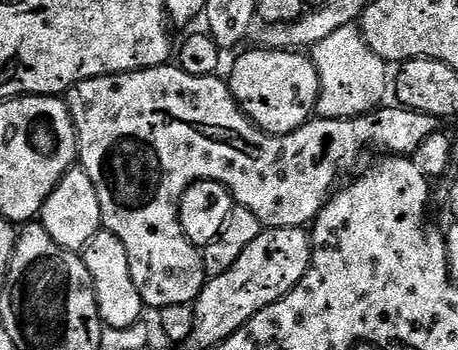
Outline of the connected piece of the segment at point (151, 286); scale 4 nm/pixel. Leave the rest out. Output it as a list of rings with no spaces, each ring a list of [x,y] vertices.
[[[167,63],[155,69],[140,69],[136,73],[112,73],[105,77],[81,81],[73,85],[69,93],[65,94],[64,97],[76,127],[80,168],[88,175],[88,179],[92,179],[92,187],[96,187],[96,199],[100,199],[102,228],[107,229],[112,235],[116,235],[116,239],[120,239],[120,243],[124,243],[124,251],[128,251],[128,267],[132,267],[132,283],[136,283],[136,291],[140,291],[140,299],[147,310],[161,311],[164,307],[173,307],[176,303],[193,305],[198,300],[200,291],[205,287],[208,280],[202,266],[201,256],[194,255],[194,257],[190,257],[190,252],[192,252],[191,243],[182,234],[182,228],[178,222],[180,199],[184,195],[184,191],[188,191],[188,187],[192,183],[197,181],[219,181],[234,196],[235,202],[248,207],[248,211],[252,211],[252,215],[256,215],[256,219],[260,219],[262,226],[267,229],[283,229],[284,227],[301,229],[309,226],[317,217],[318,212],[334,196],[340,185],[338,180],[346,176],[346,178],[349,178],[363,164],[361,161],[366,149],[383,149],[381,152],[386,155],[412,155],[416,151],[416,147],[420,147],[420,143],[424,143],[424,139],[428,139],[428,135],[437,133],[440,129],[439,118],[432,115],[424,115],[420,111],[412,111],[401,107],[393,107],[394,109],[379,107],[373,113],[366,114],[365,117],[311,119],[288,135],[274,137],[270,133],[265,133],[258,125],[254,125],[250,121],[246,112],[236,103],[229,84],[223,78],[221,81],[220,78],[221,76],[218,75],[212,77],[188,75],[183,69],[178,68],[177,64]]]

